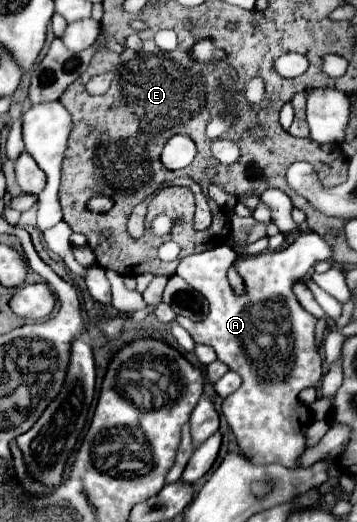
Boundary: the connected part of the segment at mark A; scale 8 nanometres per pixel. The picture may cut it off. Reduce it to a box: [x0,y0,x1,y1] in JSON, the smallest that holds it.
[177,233,331,469]

